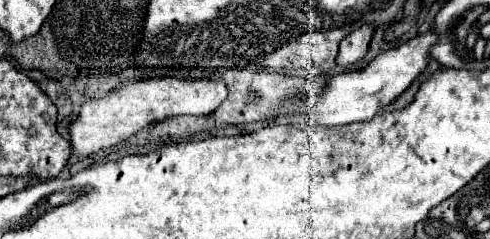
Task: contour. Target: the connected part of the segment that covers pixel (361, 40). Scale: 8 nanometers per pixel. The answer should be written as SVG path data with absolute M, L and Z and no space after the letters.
M363 25L351 35L347 35L339 44L339 55L337 55L337 65L343 69L349 69L357 61L361 61L367 55L371 37L373 37L374 27Z

